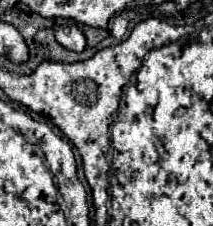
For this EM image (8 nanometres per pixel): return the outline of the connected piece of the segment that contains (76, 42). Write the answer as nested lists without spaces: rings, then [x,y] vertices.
[[[70,24],[56,28],[56,40],[58,40],[58,44],[62,44],[64,48],[68,48],[72,52],[82,52],[86,46],[84,34],[76,26],[70,26]]]

